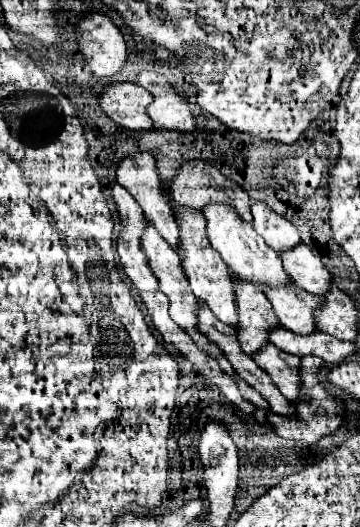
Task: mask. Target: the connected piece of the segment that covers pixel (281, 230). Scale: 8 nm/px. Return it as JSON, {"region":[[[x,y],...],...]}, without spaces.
{"region":[[[257,202],[251,206],[253,212],[253,228],[255,232],[277,252],[291,250],[301,242],[297,228],[283,216],[271,212],[265,204]]]}

